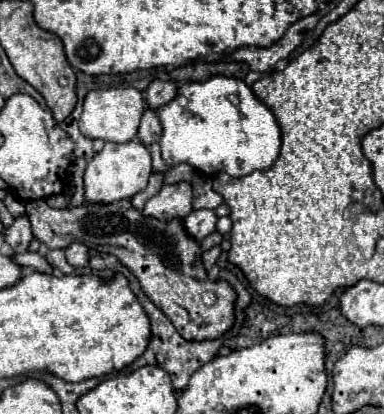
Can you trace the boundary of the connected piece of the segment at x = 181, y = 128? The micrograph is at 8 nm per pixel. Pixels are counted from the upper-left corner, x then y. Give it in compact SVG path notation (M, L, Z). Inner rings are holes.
M217 75L203 83L185 83L177 89L175 99L163 105L157 111L157 115L163 125L163 135L159 141L161 155L169 167L187 163L199 171L211 169L215 173L223 171L231 177L245 177L253 171L267 171L279 157L279 149L281 149L279 125L273 113L267 109L267 105L261 103L251 91L251 87L241 79Z

